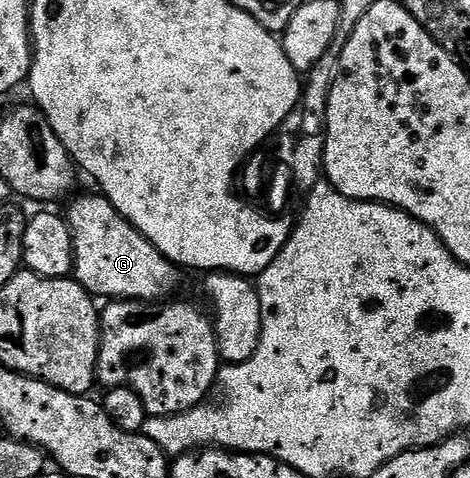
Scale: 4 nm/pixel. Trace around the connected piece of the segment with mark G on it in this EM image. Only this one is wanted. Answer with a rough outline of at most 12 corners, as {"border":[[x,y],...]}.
{"border":[[103,194],[66,218],[76,282],[167,300],[181,272]]}

